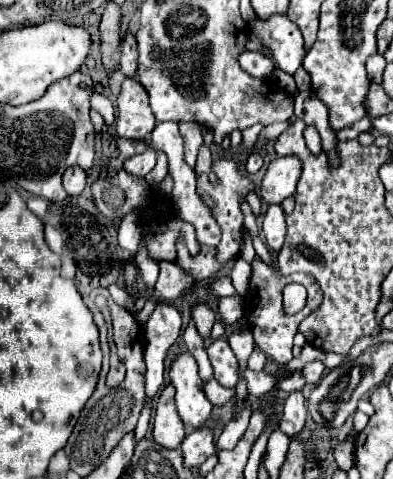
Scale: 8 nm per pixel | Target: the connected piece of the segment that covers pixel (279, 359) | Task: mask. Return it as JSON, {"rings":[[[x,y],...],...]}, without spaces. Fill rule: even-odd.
{"rings":[[[259,258],[253,260],[253,276],[251,276],[251,284],[249,284],[249,294],[245,296],[245,316],[249,322],[249,328],[255,336],[255,344],[259,346],[261,352],[267,354],[267,358],[271,358],[273,362],[277,362],[279,366],[285,366],[293,360],[293,336],[297,334],[297,326],[299,322],[309,316],[315,308],[319,308],[323,294],[319,284],[315,282],[313,276],[309,274],[289,274],[283,276],[279,272],[255,272],[255,270],[273,270],[267,264],[263,264]],[[289,282],[299,282],[307,288],[307,304],[301,312],[297,312],[295,316],[287,316],[283,312],[283,288]]]}

